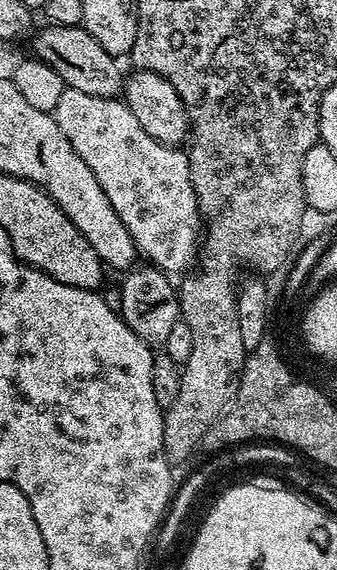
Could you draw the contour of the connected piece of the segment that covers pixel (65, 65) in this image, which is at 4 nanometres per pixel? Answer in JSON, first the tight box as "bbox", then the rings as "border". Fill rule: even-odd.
{"bbox":[31,26,125,100],"border":[[[44,26],[44,29],[33,35],[31,55],[35,59],[46,62],[64,79],[65,88],[82,90],[82,94],[94,94],[98,98],[107,100],[119,97],[121,95],[125,73],[120,73],[117,57],[106,54],[98,42],[89,34],[83,26],[75,28],[74,26]]]}

